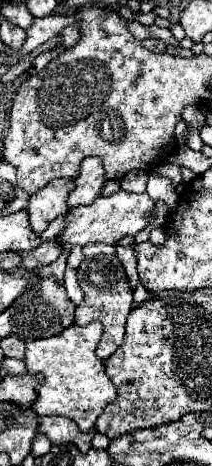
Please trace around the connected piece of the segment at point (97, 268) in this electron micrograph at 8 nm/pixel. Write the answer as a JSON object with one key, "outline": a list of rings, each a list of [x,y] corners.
{"outline":[[[101,254],[101,256],[95,256],[95,258],[87,258],[87,260],[81,262],[77,272],[79,272],[79,286],[83,290],[83,302],[75,310],[75,324],[85,326],[91,320],[99,320],[103,324],[103,336],[97,344],[95,354],[97,354],[97,358],[105,360],[123,342],[127,314],[133,310],[133,292],[127,284],[125,268],[121,266],[121,262],[115,256],[103,256]]]}

